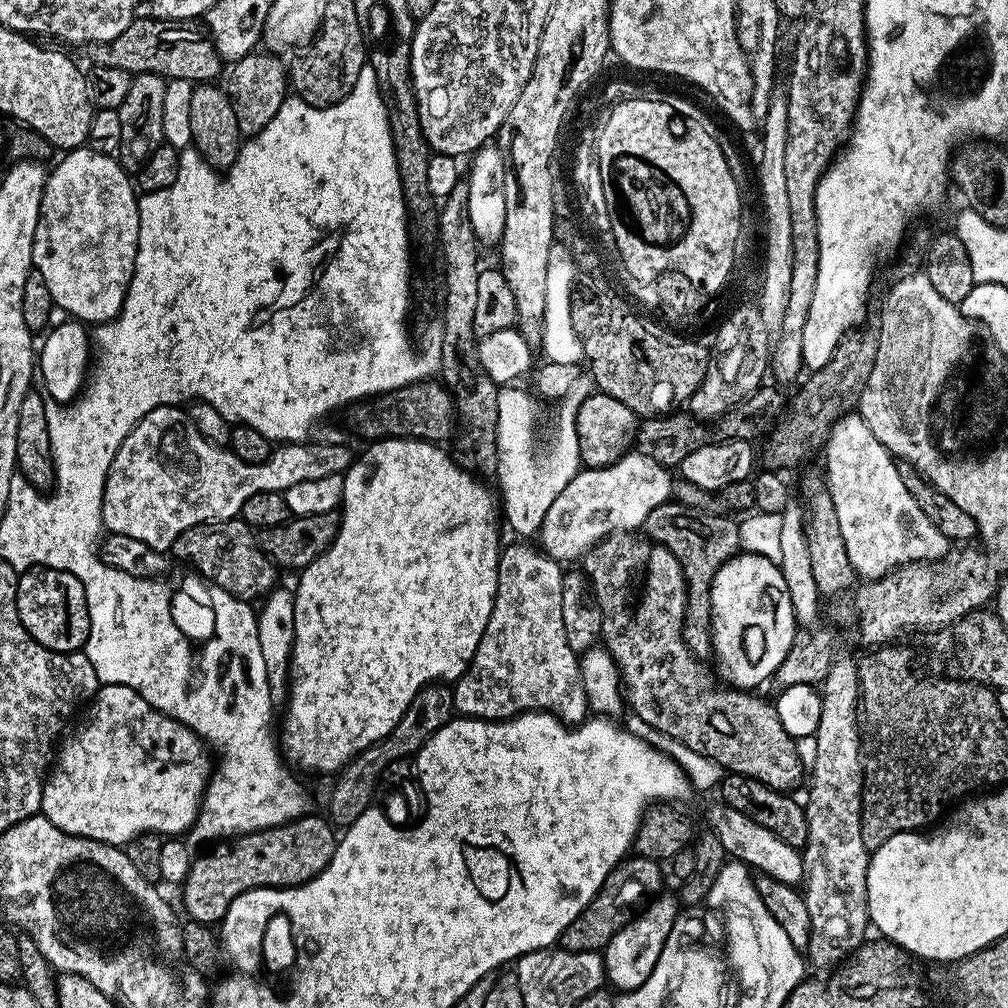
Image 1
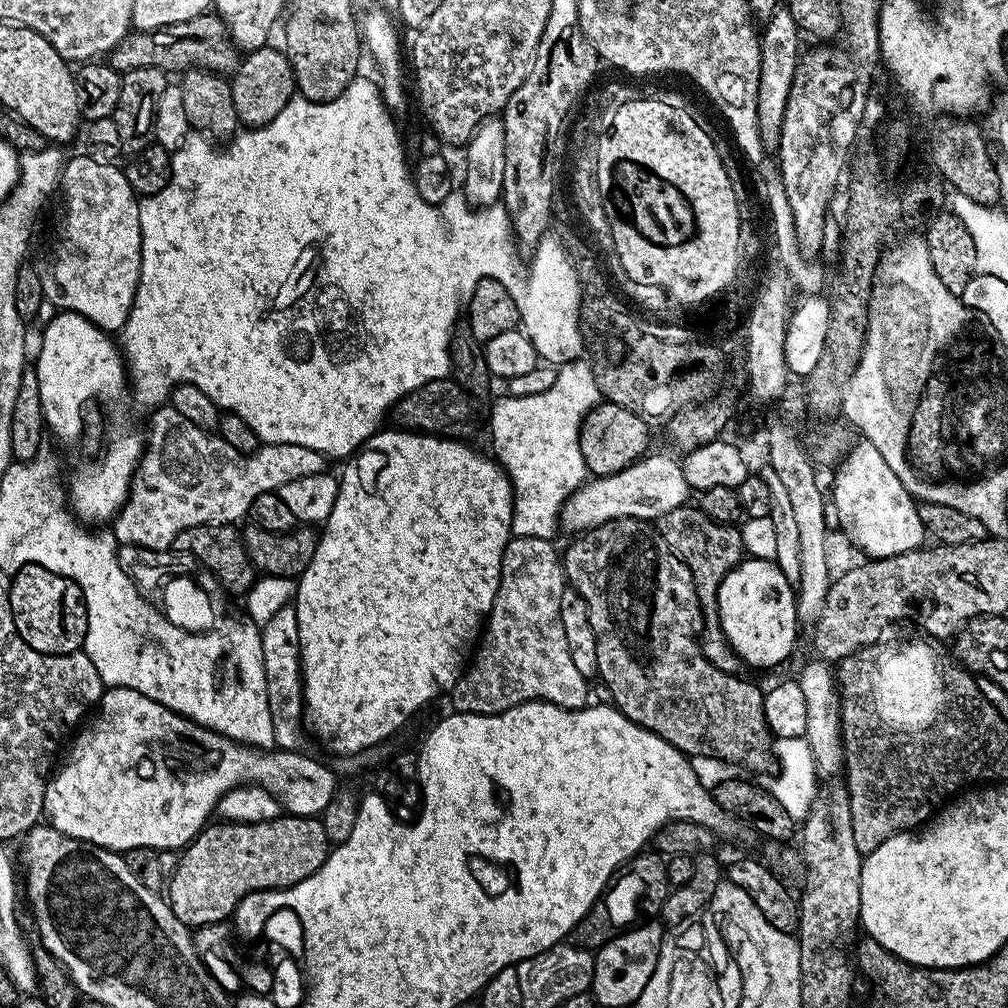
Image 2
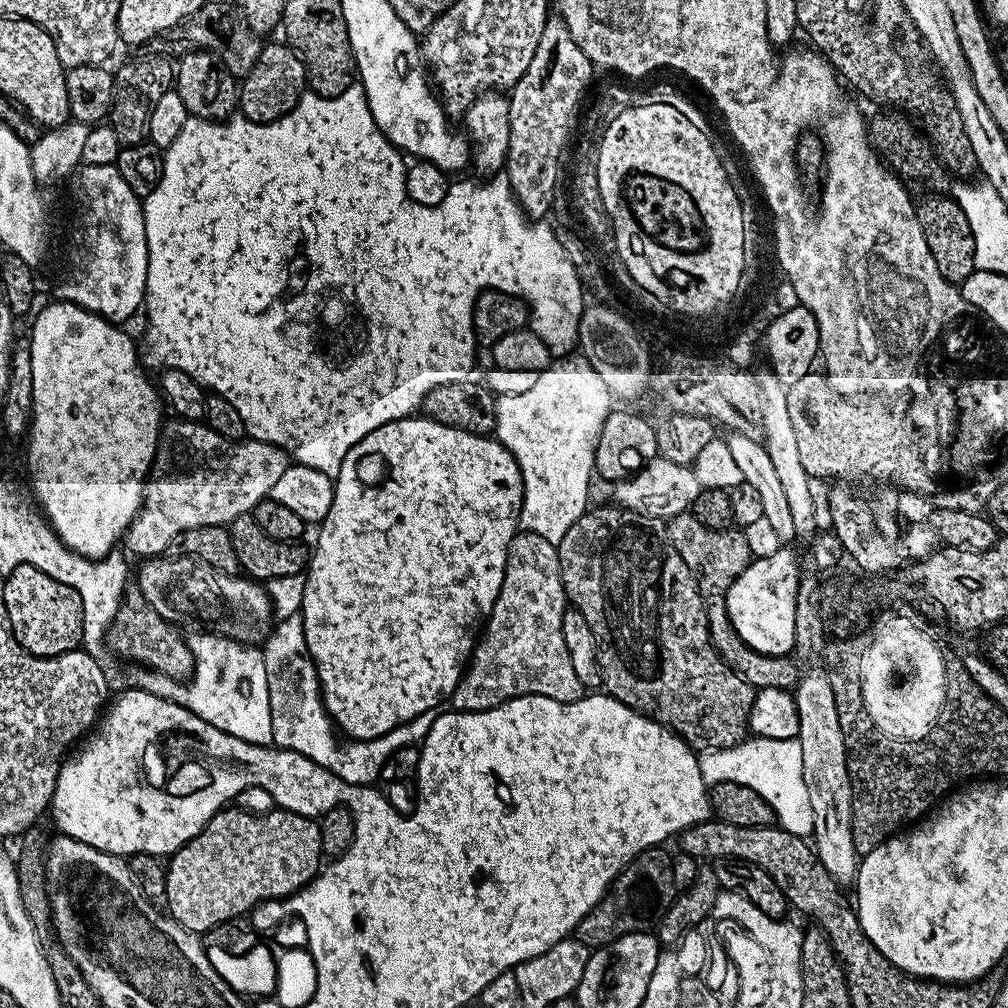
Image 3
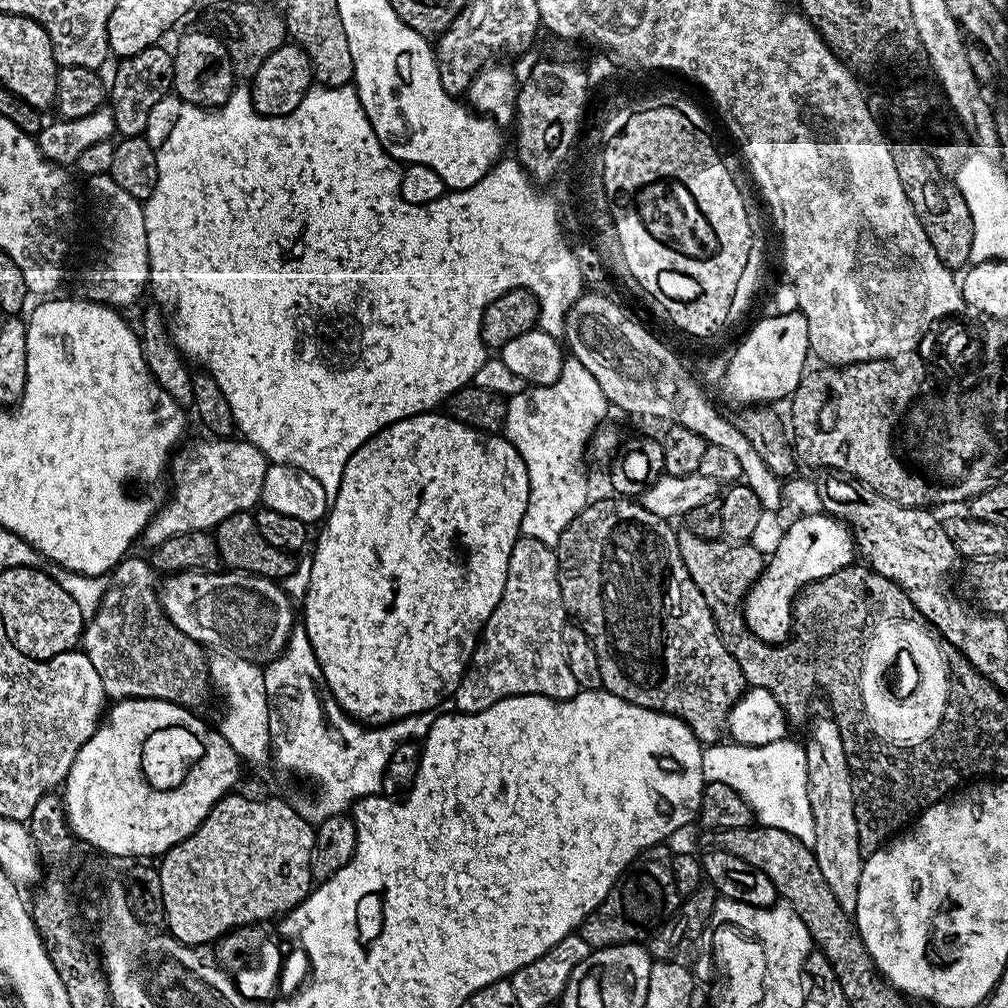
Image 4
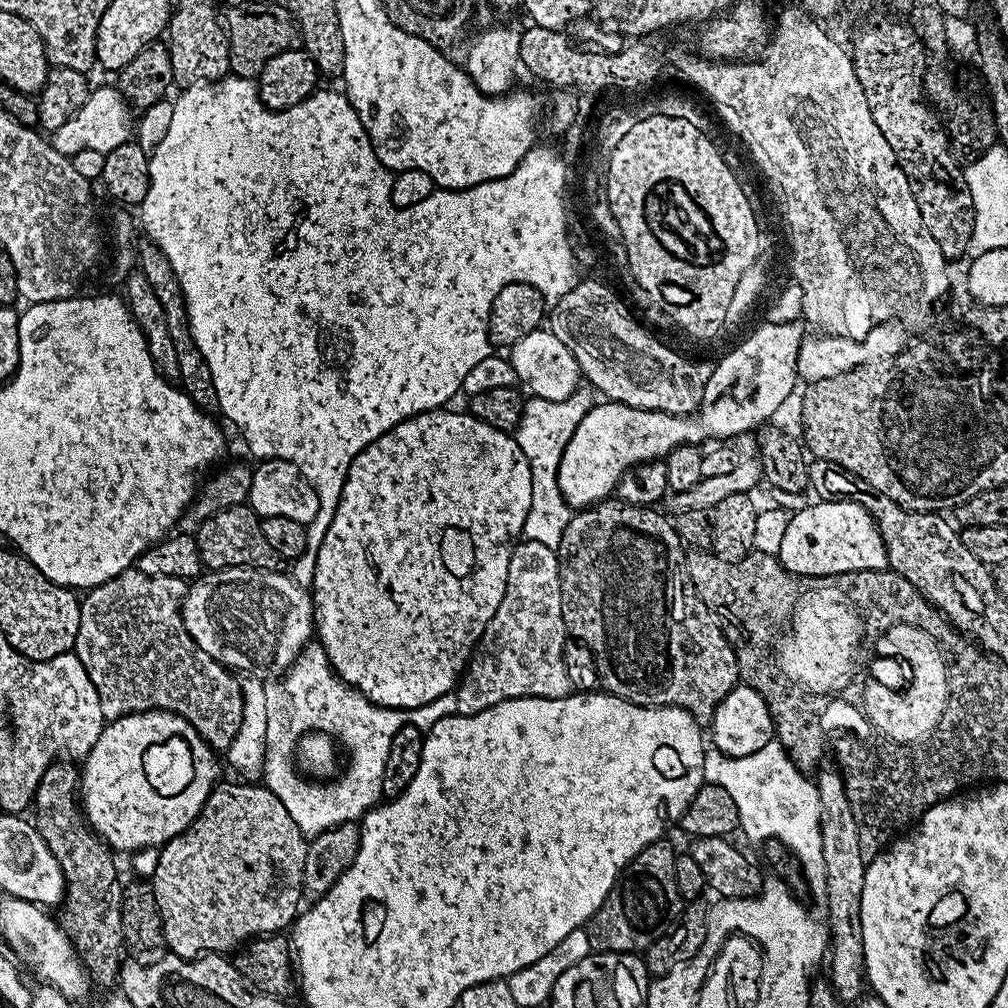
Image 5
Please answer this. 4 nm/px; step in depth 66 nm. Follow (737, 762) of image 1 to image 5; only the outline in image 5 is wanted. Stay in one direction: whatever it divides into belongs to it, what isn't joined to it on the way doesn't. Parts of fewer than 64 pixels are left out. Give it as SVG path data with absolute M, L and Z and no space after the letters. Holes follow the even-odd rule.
M609 498L607 500L601 500L583 510L577 511L569 518L569 524L565 528L565 532L562 534L560 546L558 549L558 555L560 557L560 589L562 590L562 618L564 619L564 626L567 635L573 640L579 640L585 644L590 650L590 654L594 654L594 662L596 663L596 674L599 683L602 685L603 691L622 698L623 700L629 700L631 704L640 704L643 708L681 708L686 710L689 714L696 719L701 726L711 725L712 716L716 713L716 708L722 702L722 698L726 698L726 694L730 694L730 690L736 687L740 680L738 662L735 660L735 652L730 646L730 642L724 637L723 630L720 626L720 621L717 616L710 611L707 606L702 602L702 598L698 598L698 590L694 590L694 582L690 582L690 574L688 573L688 558L686 555L685 545L680 543L680 536L676 532L676 525L671 519L668 520L662 513L656 512L655 507L649 506L646 508L639 508L633 504L627 504L621 500L615 498Z

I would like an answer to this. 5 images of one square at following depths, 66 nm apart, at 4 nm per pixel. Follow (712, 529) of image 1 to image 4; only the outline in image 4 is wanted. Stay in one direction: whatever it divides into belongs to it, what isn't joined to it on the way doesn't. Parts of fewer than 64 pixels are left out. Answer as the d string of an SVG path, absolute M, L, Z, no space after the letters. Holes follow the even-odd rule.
M687 530L677 531L676 541L678 554L682 554L682 562L690 578L694 578L694 586L702 590L702 598L706 598L706 606L710 606L720 636L740 636L740 621L744 619L742 601L752 583L764 573L765 553L750 542L729 542L724 538L707 540Z

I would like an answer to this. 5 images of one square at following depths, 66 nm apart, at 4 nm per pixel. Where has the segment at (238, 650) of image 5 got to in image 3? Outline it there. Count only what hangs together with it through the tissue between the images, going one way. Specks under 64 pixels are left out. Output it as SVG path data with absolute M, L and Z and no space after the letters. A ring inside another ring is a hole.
M161 554L147 557L139 563L141 566L138 570L136 588L148 600L150 607L162 619L176 622L180 612L168 601L168 592L181 588L196 603L197 610L213 624L211 627L219 635L229 636L239 644L263 645L274 627L272 600L268 597L267 587L240 574L220 572L217 568L211 568L209 564L201 564L193 560L192 557L182 554L177 556L178 558L170 558L171 556Z

